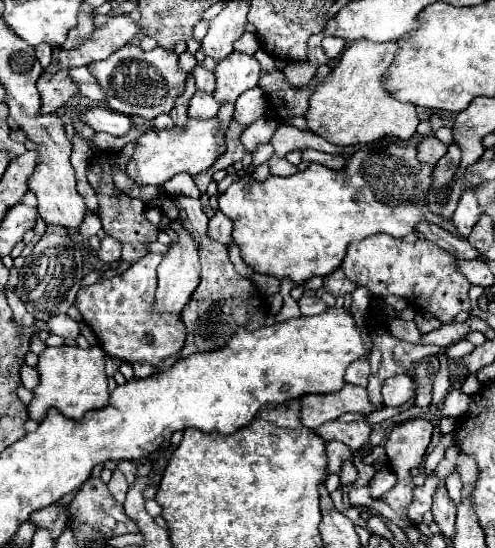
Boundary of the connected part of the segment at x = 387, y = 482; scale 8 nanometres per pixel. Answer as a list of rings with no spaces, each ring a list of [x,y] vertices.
[[[381,469],[371,481],[371,497],[379,499],[383,493],[387,493],[397,483],[397,475],[391,469]]]

